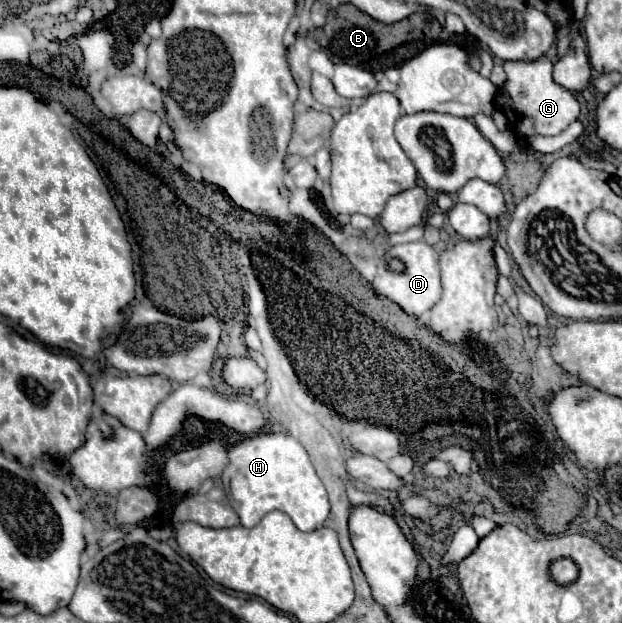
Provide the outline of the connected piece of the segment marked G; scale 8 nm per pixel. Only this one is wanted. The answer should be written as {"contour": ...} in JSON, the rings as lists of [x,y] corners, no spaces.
{"contour":[[[547,56],[534,61],[506,61],[506,85],[500,89],[496,105],[508,117],[514,131],[524,139],[532,135],[560,135],[580,115],[580,103],[568,89],[560,87],[552,75],[553,63]]]}

